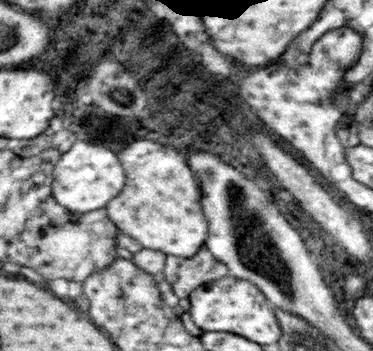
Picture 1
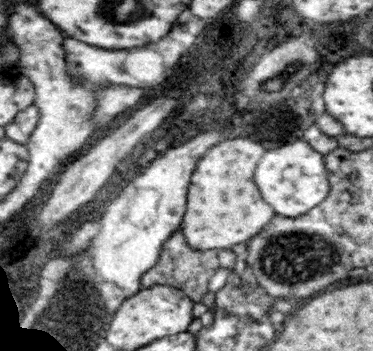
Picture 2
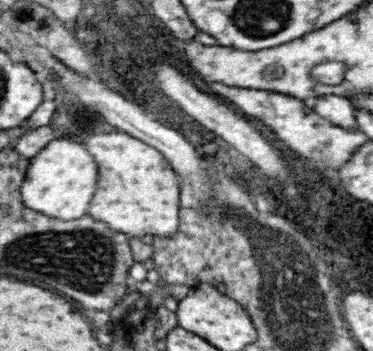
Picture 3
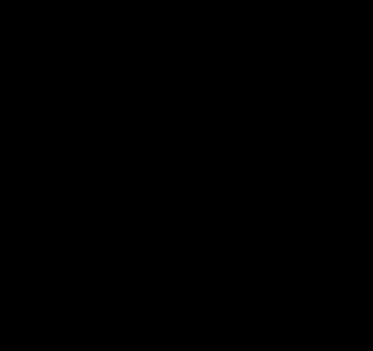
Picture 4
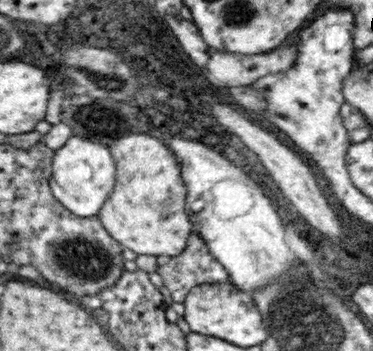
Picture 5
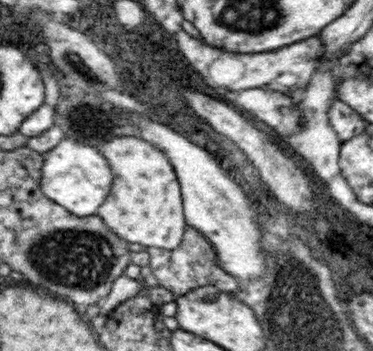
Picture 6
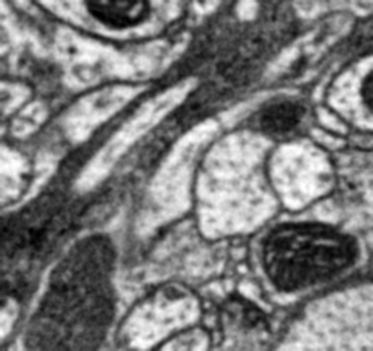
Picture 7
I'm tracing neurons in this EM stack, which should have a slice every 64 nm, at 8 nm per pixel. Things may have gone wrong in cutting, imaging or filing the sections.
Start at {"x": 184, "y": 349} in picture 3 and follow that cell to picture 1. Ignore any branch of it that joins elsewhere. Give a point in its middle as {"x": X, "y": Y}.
{"x": 232, "y": 350}

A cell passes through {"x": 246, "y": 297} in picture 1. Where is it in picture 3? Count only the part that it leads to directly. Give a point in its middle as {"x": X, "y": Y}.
{"x": 204, "y": 311}

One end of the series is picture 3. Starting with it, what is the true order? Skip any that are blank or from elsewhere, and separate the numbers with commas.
3, 7, 6, 2, 5, 1

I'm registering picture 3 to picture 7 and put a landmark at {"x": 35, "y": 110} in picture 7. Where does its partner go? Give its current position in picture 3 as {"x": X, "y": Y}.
{"x": 337, "y": 108}

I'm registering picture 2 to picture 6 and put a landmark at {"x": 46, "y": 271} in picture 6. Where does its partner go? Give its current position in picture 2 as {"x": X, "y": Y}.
{"x": 332, "y": 268}

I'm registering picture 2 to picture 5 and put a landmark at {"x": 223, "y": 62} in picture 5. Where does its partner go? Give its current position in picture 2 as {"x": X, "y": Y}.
{"x": 146, "y": 59}

